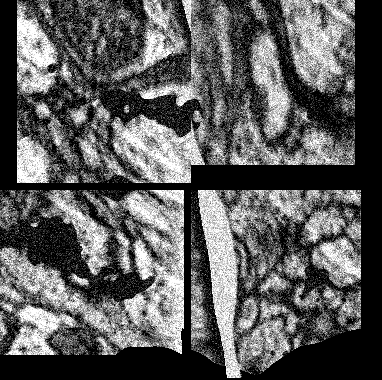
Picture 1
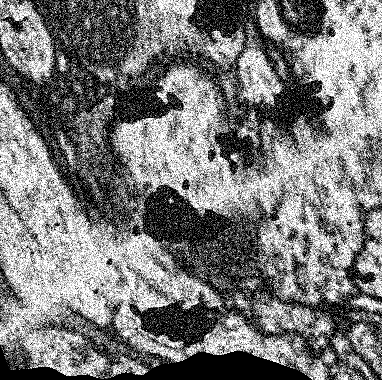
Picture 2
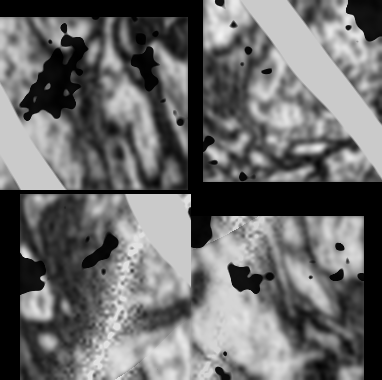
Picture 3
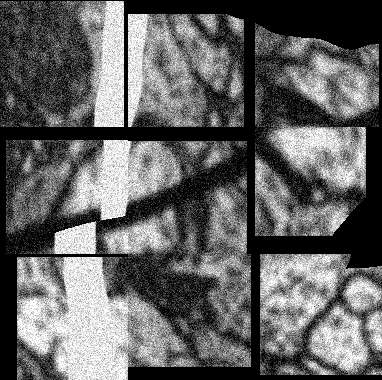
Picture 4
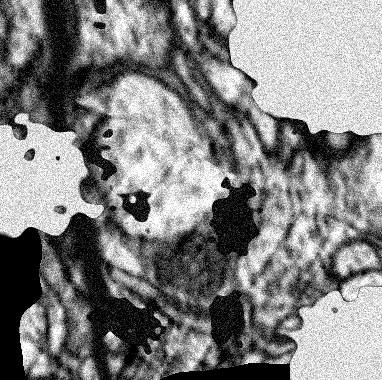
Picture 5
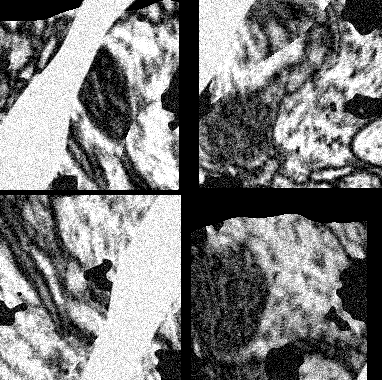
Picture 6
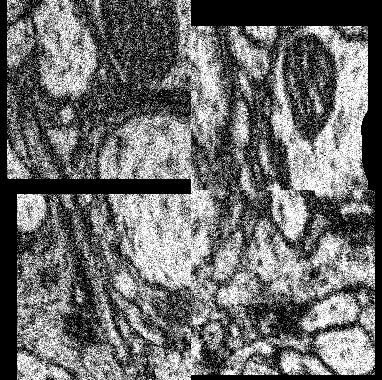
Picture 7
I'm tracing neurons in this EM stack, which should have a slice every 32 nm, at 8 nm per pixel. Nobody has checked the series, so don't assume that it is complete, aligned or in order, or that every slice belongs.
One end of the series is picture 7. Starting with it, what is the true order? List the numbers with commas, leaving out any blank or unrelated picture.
7, 1, 5, 3, 6, 2, 4

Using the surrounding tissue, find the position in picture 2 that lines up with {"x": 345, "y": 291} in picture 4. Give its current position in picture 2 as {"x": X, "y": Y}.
{"x": 372, "y": 227}

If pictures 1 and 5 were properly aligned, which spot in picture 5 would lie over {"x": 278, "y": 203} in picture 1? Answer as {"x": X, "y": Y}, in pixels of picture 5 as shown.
{"x": 299, "y": 242}

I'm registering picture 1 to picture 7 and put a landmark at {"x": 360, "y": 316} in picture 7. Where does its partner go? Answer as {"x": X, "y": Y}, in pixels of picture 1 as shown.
{"x": 344, "y": 228}

